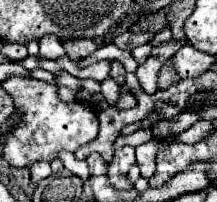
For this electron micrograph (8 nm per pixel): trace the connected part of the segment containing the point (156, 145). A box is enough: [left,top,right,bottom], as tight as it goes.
[137,140,163,178]

